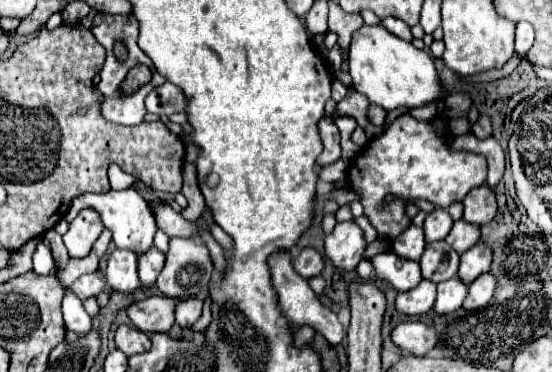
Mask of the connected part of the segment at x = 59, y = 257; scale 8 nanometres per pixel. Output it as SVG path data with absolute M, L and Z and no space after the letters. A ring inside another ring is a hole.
M48 230L46 232L46 240L50 244L50 250L52 250L52 256L54 256L54 262L56 262L56 268L62 270L62 266L66 266L68 262L68 252L66 252L66 246L62 242L62 236L56 232L56 230Z

